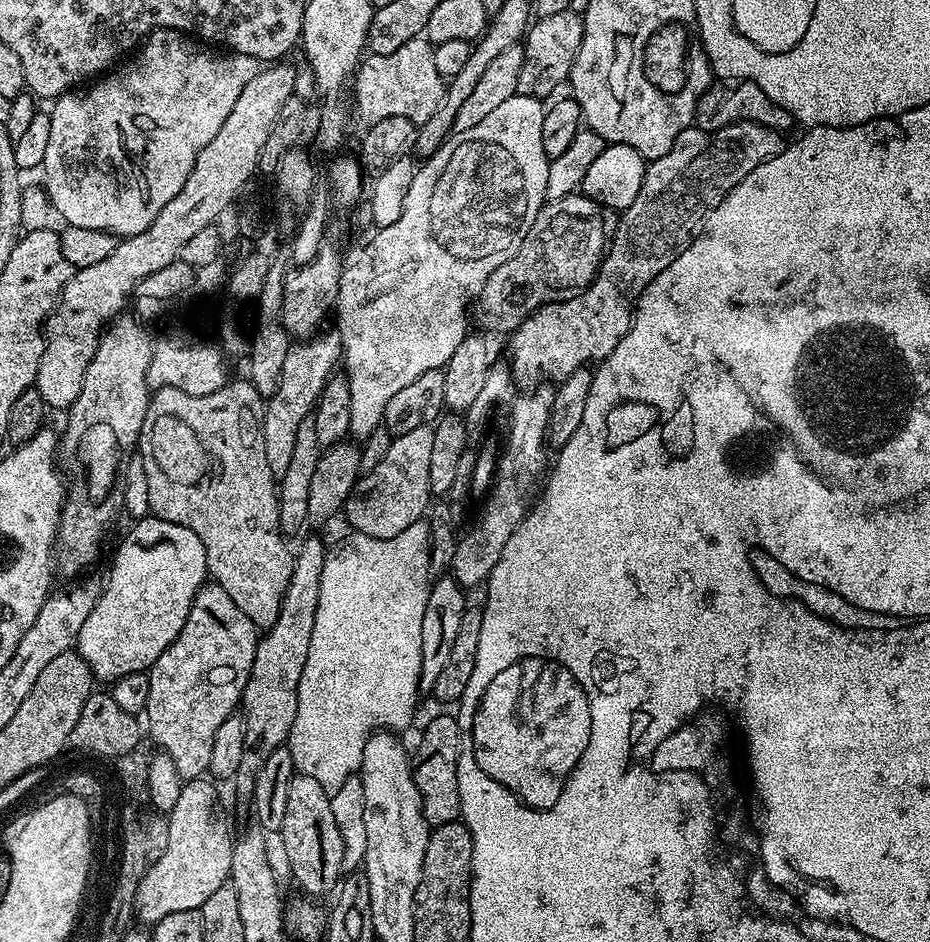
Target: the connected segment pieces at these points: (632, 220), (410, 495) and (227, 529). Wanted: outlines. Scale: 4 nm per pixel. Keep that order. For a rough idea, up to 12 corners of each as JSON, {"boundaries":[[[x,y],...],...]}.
{"boundaries":[[[682,130],[591,286],[511,333],[521,389],[605,360],[636,301],[785,133]],[[433,425],[392,438],[342,509],[352,532],[394,538],[425,519]],[[247,379],[151,393],[150,512],[274,626],[293,549]]]}

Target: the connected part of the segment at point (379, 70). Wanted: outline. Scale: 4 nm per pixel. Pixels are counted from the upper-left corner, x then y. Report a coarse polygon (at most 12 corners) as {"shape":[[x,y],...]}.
{"shape":[[415,36],[365,55],[354,75],[364,122],[438,110],[446,78]]}

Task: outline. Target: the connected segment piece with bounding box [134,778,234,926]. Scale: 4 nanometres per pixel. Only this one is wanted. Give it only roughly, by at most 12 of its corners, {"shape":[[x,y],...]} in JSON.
{"shape":[[208,778],[167,813],[134,916],[198,910],[229,883],[234,835]]}

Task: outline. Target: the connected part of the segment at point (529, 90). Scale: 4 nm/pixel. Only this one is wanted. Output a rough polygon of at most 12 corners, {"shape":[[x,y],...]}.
{"shape":[[584,17],[539,18],[523,41],[518,93],[548,98],[572,74]]}

